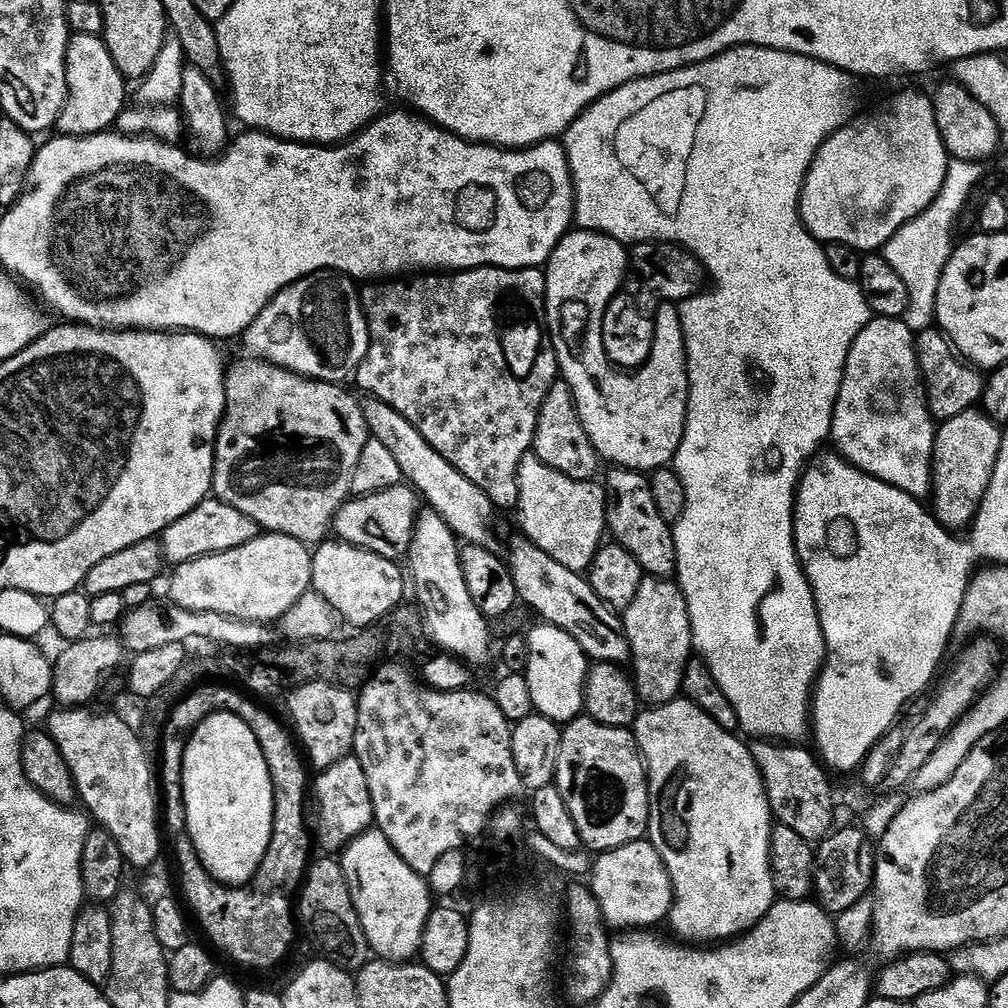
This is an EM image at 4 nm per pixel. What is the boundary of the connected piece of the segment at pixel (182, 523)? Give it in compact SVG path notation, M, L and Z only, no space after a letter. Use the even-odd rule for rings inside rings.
M209 498L203 500L198 507L190 510L178 522L174 522L162 533L164 545L164 558L169 565L185 564L191 560L201 560L204 556L218 554L219 552L230 552L232 549L248 544L258 535L258 525L242 510L234 510L226 502Z

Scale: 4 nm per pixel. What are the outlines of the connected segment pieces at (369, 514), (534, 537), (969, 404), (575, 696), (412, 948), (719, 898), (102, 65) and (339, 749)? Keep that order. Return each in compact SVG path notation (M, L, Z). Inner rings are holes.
M401 482L390 490L347 500L338 510L334 532L335 535L340 535L337 537L345 544L353 544L387 560L400 562L408 555L408 547L416 529L416 518L421 508L416 489Z
M535 451L524 455L518 466L518 502L514 515L520 519L523 535L538 550L546 550L554 562L562 562L566 570L584 574L592 566L596 552L602 547L606 536L606 506L604 505L604 489L599 483L591 480L575 480L550 466L546 466L536 457Z
M939 327L927 328L916 336L916 353L920 375L924 378L924 387L928 394L928 409L937 421L943 422L963 412L973 411L983 401L985 377L973 365L961 359L952 347L951 340Z
M537 623L537 628L527 629L528 685L533 709L556 724L567 726L584 712L584 683L588 677L590 661L582 646L553 624Z
M378 830L355 836L343 849L339 862L350 886L350 898L354 898L354 910L358 910L369 949L381 960L411 961L420 951L424 927L434 907L434 896L427 879L406 866L398 850L390 846L386 834Z
M677 698L668 704L648 706L636 717L634 725L636 745L640 747L640 754L644 758L648 769L648 835L647 839L658 850L662 862L672 879L672 909L668 911L667 923L672 924L672 932L681 936L681 941L692 946L712 946L717 942L728 942L733 938L739 938L745 932L749 932L762 917L772 909L778 897L776 887L772 881L772 871L768 861L768 847L774 827L772 808L768 804L768 795L764 789L764 783L760 777L758 766L752 757L752 749L747 743L743 744L739 735L722 730L710 714L706 714L691 700Z
M86 33L73 35L68 41L66 66L68 97L58 121L59 131L65 136L96 136L99 132L109 131L126 108L126 77L118 70L118 66L114 66L114 58L110 58L110 50L103 39Z
M316 680L313 684L301 684L291 689L287 696L288 712L292 715L291 727L313 769L316 767L316 770L323 770L334 766L334 762L338 762L353 751L352 743L356 737L358 710L357 697L349 689Z

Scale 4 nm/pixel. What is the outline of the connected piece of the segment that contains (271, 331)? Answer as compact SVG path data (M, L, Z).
M315 272L309 276L303 276L298 282L294 282L289 288L284 288L270 303L262 310L262 314L258 314L256 321L244 331L242 337L244 348L248 351L249 357L265 361L269 364L277 364L278 367L284 368L287 372L293 372L299 376L305 376L307 380L320 380L324 384L345 383L344 379L351 377L356 369L360 367L360 363L366 358L368 353L368 319L364 317L364 310L360 306L360 293L357 285L353 283L349 277L339 272Z

